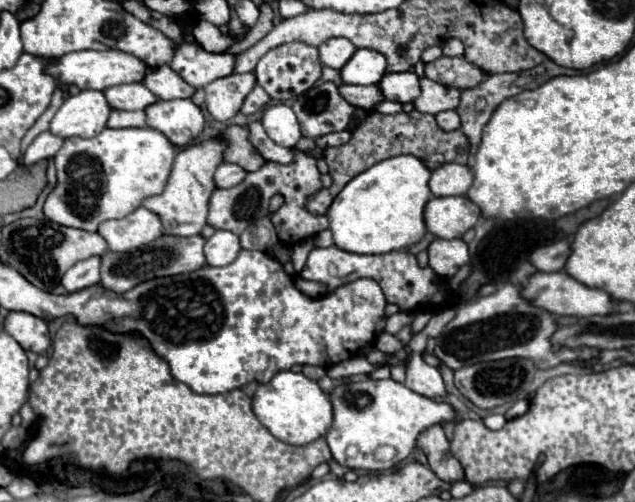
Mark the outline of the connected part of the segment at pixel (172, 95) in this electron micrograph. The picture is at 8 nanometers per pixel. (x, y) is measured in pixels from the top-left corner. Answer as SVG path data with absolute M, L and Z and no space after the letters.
M169 66L149 68L143 74L141 84L151 90L159 100L175 100L175 98L191 98L195 88L191 88L181 76L177 76Z

